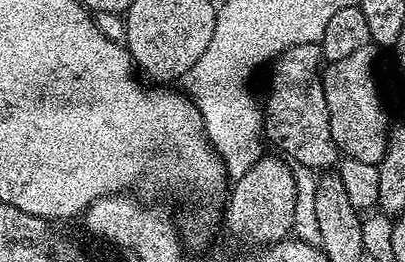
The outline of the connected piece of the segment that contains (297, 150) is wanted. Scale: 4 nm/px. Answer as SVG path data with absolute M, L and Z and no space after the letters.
M316 44L292 45L272 62L269 94L263 97L263 133L290 162L309 169L325 169L339 150L331 139L323 80L323 58Z

